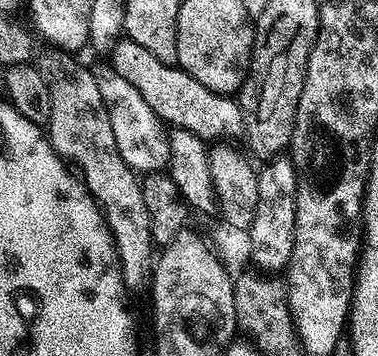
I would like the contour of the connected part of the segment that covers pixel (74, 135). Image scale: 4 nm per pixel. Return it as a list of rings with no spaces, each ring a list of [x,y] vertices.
[[[45,48],[35,58],[37,70],[43,76],[51,96],[47,137],[53,151],[61,155],[66,163],[76,167],[81,181],[104,211],[105,222],[117,245],[123,280],[130,291],[137,290],[144,282],[146,285],[151,274],[151,259],[155,254],[147,204],[143,204],[138,175],[123,160],[116,147],[108,108],[100,96],[98,75],[92,74],[83,63],[73,58],[76,57],[70,51],[56,48]]]

